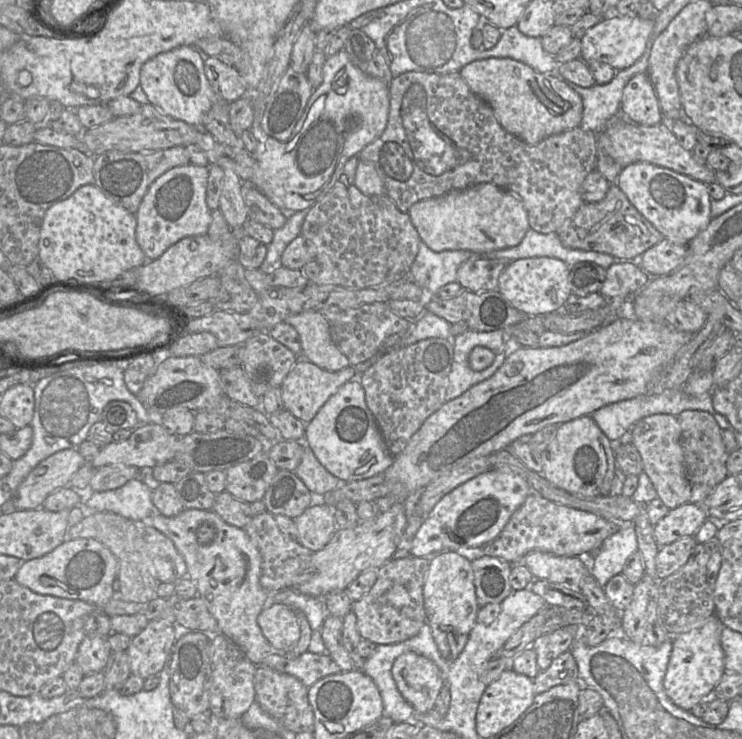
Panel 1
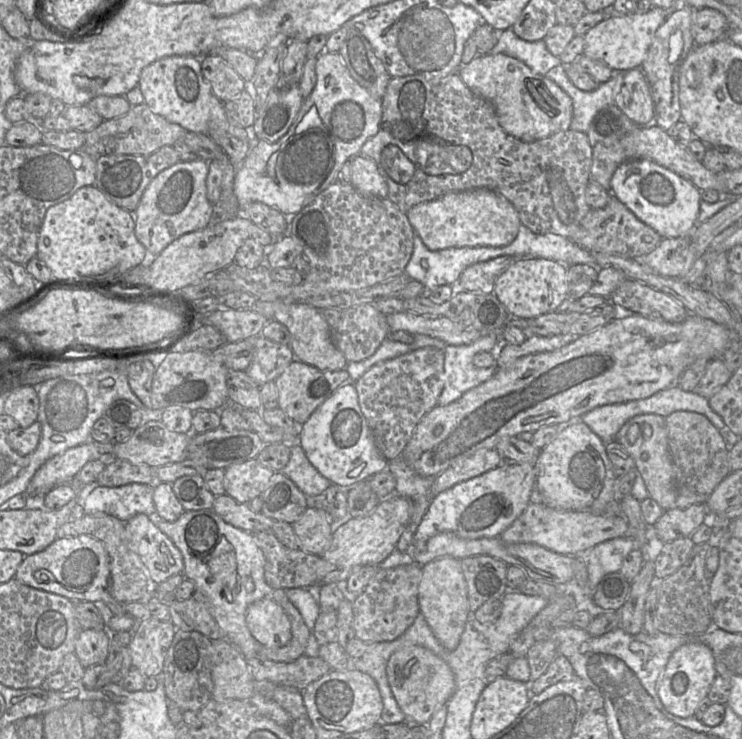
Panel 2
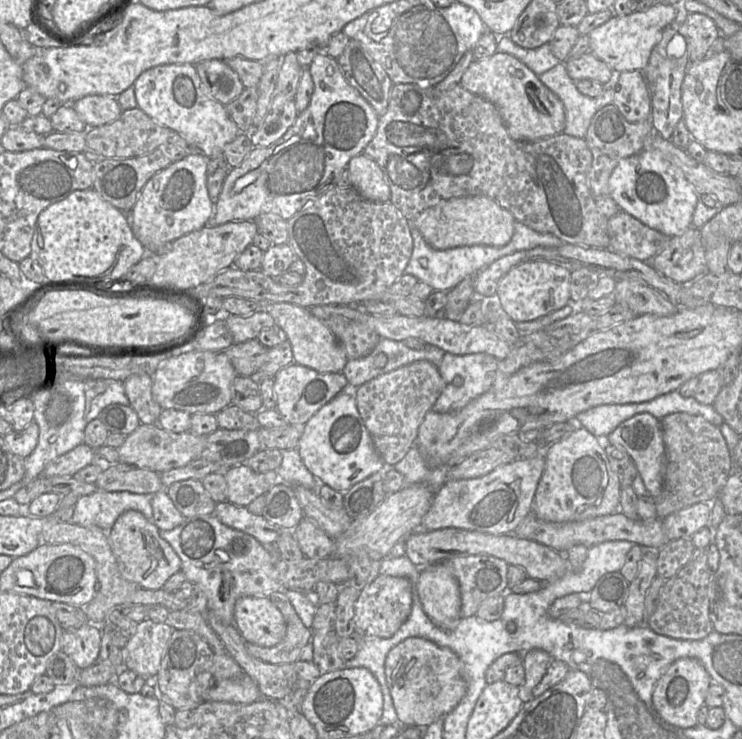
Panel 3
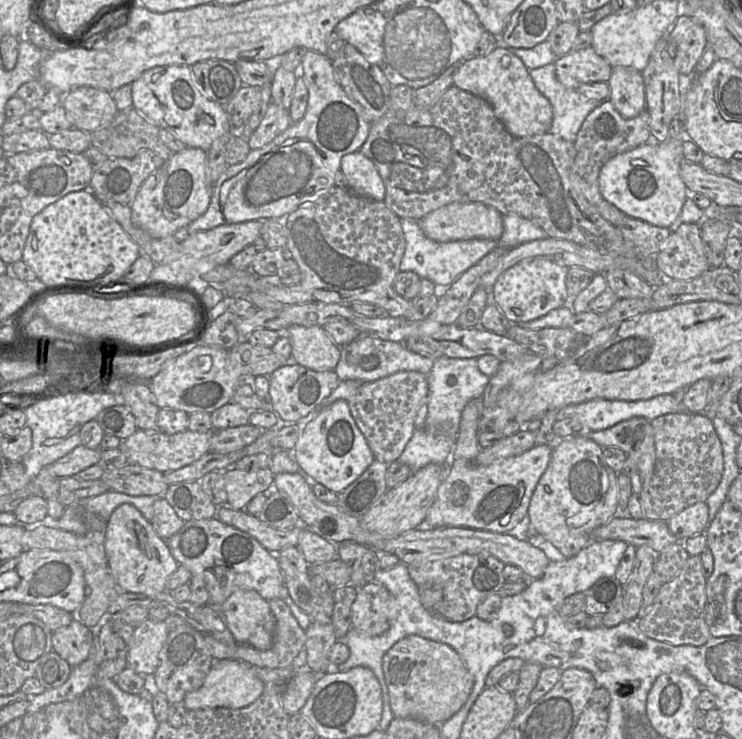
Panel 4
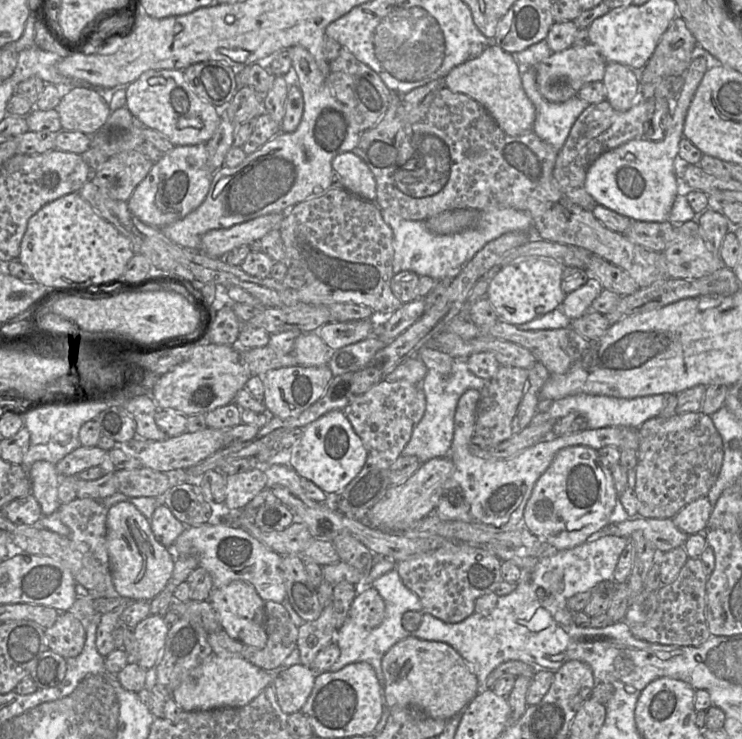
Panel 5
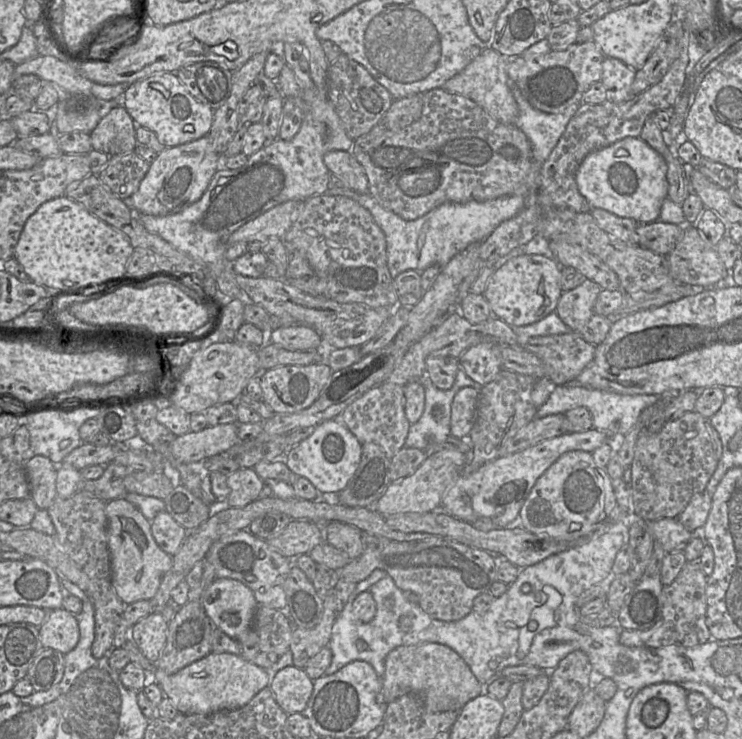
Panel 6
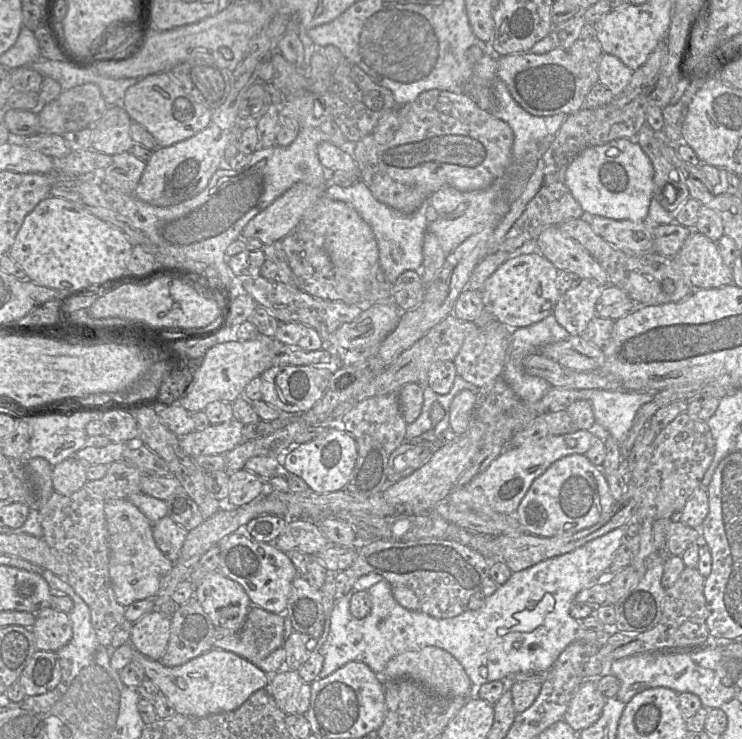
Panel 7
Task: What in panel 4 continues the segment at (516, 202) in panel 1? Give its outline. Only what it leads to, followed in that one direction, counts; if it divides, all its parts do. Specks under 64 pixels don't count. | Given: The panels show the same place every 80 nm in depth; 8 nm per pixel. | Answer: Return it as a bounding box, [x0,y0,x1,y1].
[418,202,503,242]

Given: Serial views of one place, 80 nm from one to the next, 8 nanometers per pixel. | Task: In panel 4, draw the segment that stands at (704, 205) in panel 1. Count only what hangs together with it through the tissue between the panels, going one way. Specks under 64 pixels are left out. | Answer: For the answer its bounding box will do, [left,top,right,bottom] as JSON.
[598,137,687,228]

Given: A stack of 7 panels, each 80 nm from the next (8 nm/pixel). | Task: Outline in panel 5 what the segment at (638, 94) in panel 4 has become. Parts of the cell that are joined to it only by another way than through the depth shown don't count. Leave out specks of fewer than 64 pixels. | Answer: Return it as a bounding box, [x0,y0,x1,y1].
[602,62,640,111]

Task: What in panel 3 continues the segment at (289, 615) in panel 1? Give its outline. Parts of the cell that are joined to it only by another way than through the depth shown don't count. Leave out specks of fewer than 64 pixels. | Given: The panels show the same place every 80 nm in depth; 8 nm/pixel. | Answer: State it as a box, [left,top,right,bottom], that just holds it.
[234,597,286,647]

